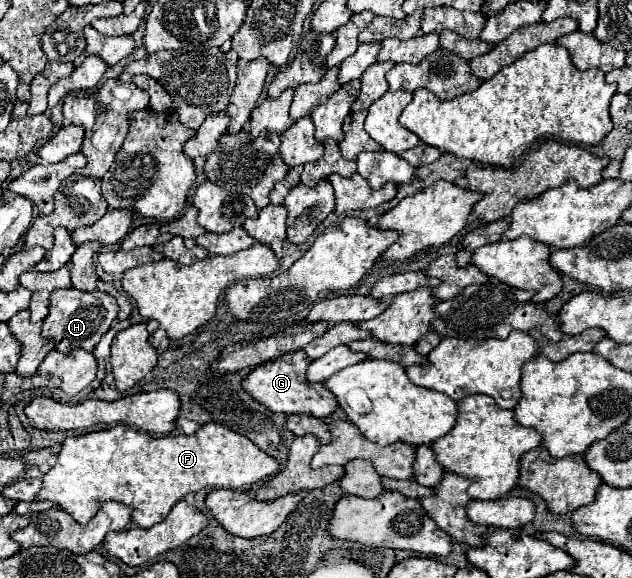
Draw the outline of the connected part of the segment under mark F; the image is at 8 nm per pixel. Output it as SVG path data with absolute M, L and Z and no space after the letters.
M206 423L200 427L200 435L166 435L150 437L128 425L116 425L112 429L100 429L86 435L66 437L56 463L42 477L42 489L36 495L38 501L52 501L64 509L74 521L88 523L100 507L100 501L120 501L132 509L132 523L138 527L152 527L170 513L172 505L178 503L186 493L196 493L200 489L240 489L248 483L256 483L280 469L278 461L260 451L250 439L230 431L218 423Z

